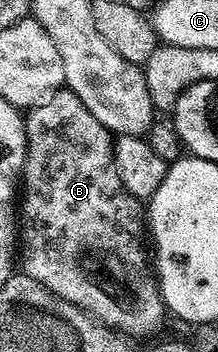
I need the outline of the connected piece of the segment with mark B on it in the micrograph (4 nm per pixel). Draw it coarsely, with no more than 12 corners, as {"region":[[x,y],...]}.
{"region":[[26,120],[20,267],[129,332],[164,304],[112,133]]}

